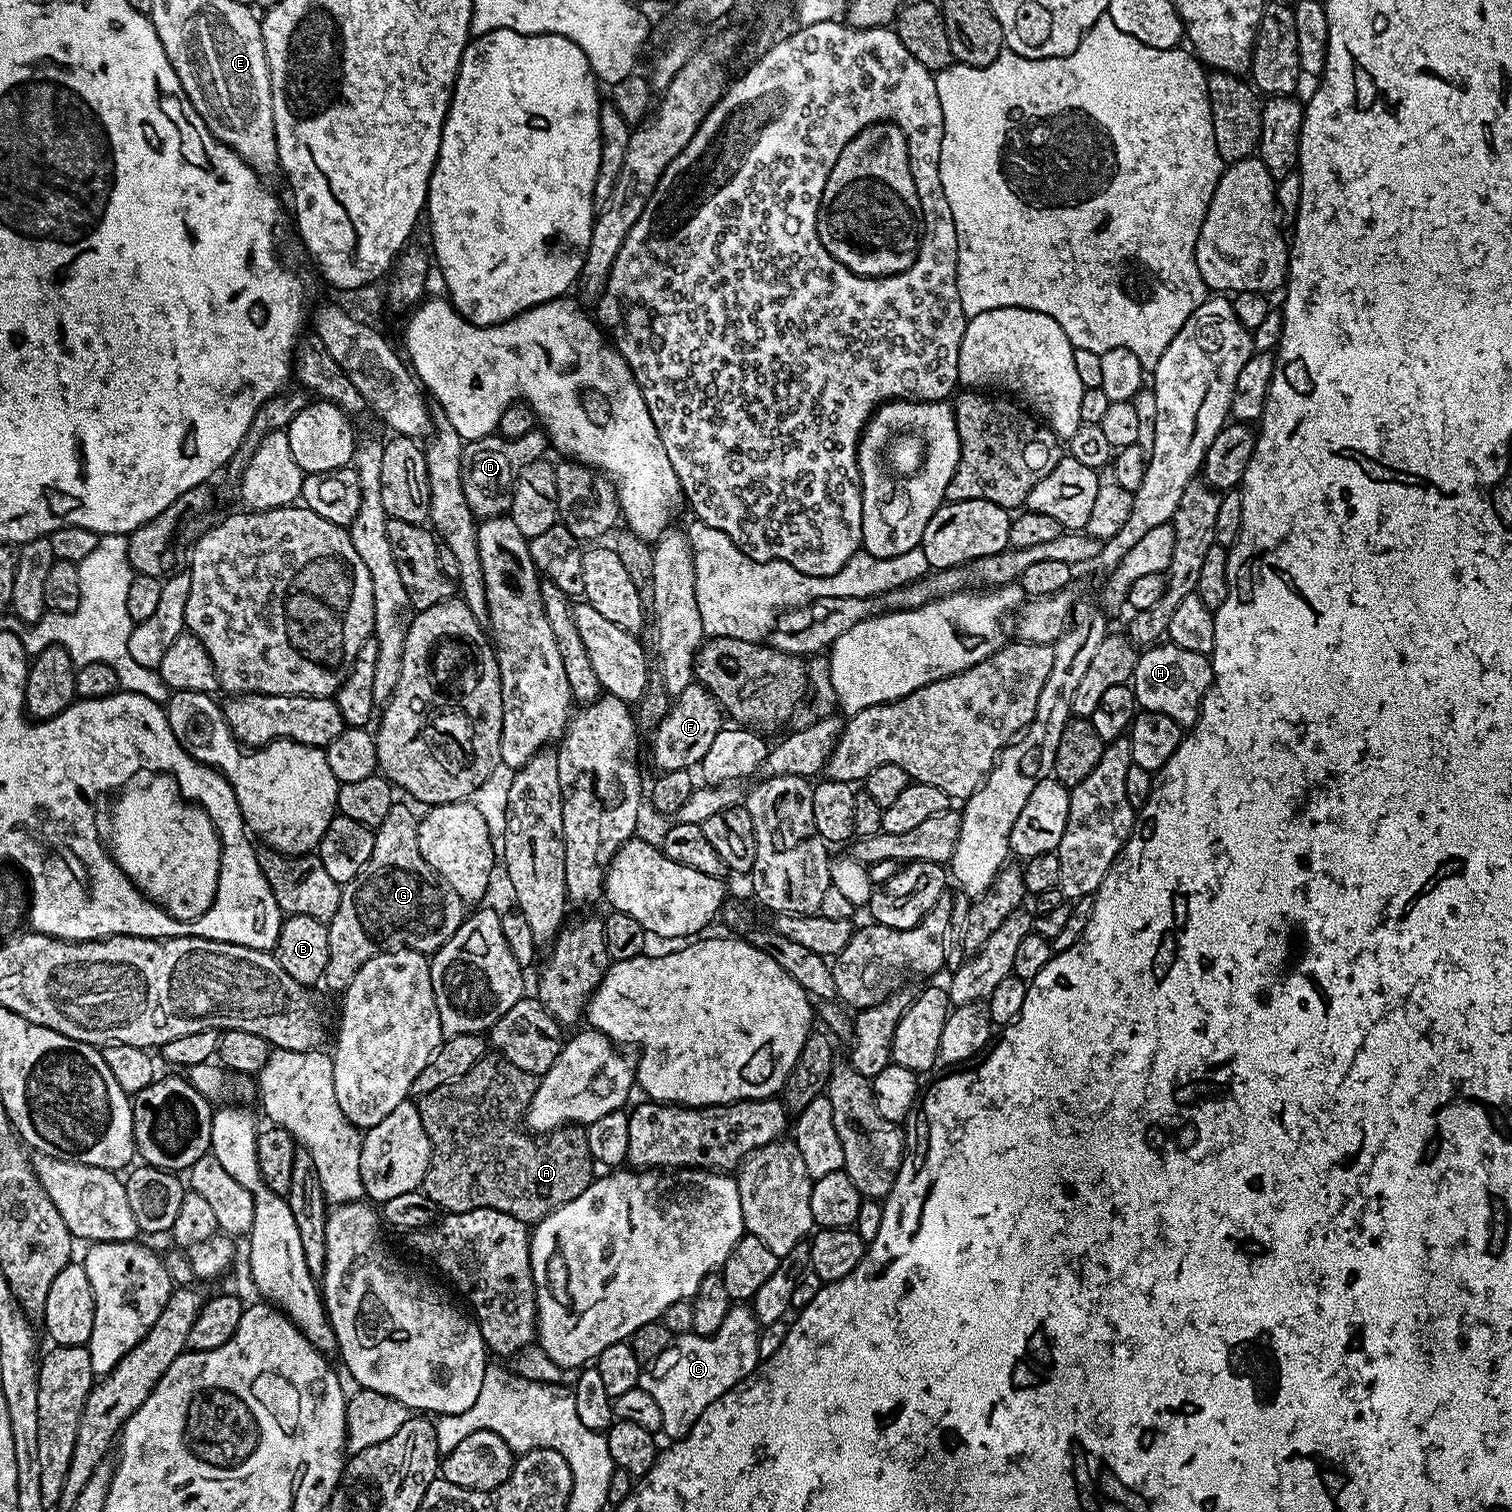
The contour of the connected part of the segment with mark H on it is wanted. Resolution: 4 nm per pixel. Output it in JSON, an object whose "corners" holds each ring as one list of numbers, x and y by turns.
{"corners":[[1171,642,1153,644,1137,655,1130,683,1136,693,1136,703,1143,711,1166,714,1166,718,1174,718,1181,729,1188,730,1199,718,1200,703,1212,684,1212,661,1208,656,1182,650,1182,646]]}

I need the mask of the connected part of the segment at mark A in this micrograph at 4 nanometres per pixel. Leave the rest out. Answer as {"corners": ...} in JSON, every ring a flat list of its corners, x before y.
{"corners":[[486,1054,462,1078,430,1094,419,1097,418,1122,424,1128,432,1157,424,1176,422,1191,435,1202,437,1209,449,1212,475,1213,475,1208,489,1208,492,1214,507,1214,513,1221,521,1220,527,1226,561,1208,566,1202,578,1198,582,1190,592,1185,593,1158,588,1149,587,1135,579,1127,565,1126,544,1135,536,1135,523,1127,516,1128,512,1120,503,1120,504,1115,525,1115,532,1095,536,1093,537,1077,526,1070,518,1070,506,1057]]}

